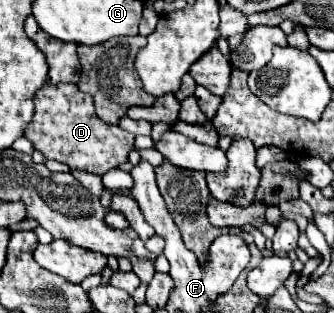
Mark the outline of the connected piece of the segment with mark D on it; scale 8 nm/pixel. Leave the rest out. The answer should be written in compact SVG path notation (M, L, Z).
M44 85L36 91L34 105L34 119L26 125L24 137L46 159L54 159L66 163L70 169L84 169L94 175L104 175L128 161L128 153L134 149L134 135L118 125L108 125L98 119L92 97L82 93L76 85Z

